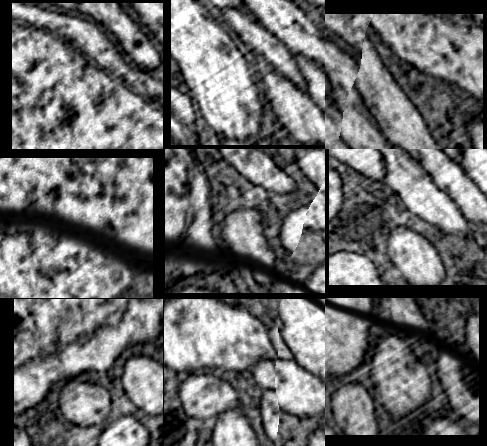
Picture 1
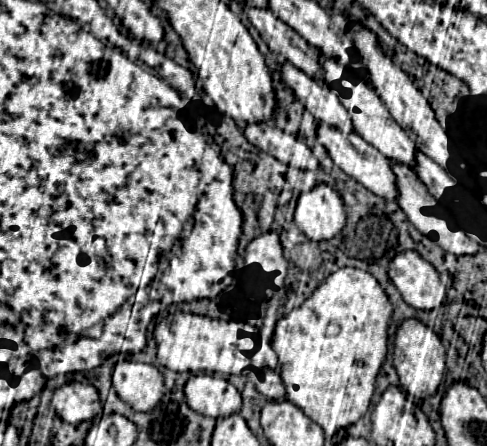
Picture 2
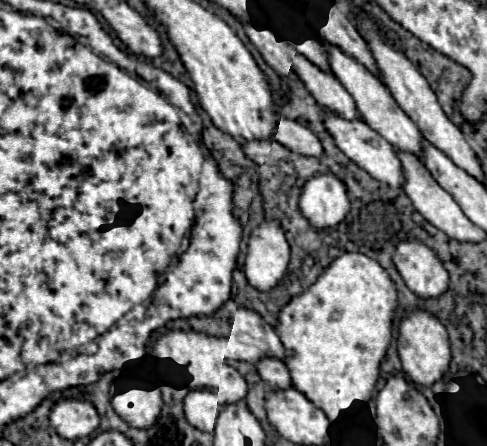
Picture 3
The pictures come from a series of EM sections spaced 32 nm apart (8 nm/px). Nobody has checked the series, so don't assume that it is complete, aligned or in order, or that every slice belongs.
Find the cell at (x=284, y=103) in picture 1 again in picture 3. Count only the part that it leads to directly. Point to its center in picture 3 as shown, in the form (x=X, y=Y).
(x=329, y=93)

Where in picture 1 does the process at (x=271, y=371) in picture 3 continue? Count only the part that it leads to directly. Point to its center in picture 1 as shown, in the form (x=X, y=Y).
(x=264, y=371)

